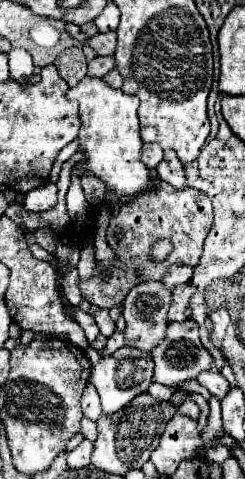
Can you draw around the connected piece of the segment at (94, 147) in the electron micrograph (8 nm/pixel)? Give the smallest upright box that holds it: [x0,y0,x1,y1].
[66,77,154,201]

